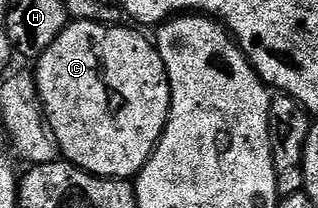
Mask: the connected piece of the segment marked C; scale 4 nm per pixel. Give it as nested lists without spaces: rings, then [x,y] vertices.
[[[74,20],[65,25],[59,38],[55,38],[55,42],[51,42],[51,46],[47,46],[45,53],[35,61],[38,98],[44,111],[48,130],[60,148],[60,155],[68,163],[74,164],[76,168],[81,168],[84,172],[90,172],[93,176],[108,176],[114,180],[129,180],[136,177],[141,168],[148,162],[149,155],[157,149],[159,138],[164,133],[165,123],[169,117],[169,103],[171,102],[167,70],[163,66],[163,58],[157,53],[156,43],[150,37],[148,40],[147,37],[140,36],[139,33],[132,32],[131,29],[125,27]]]

